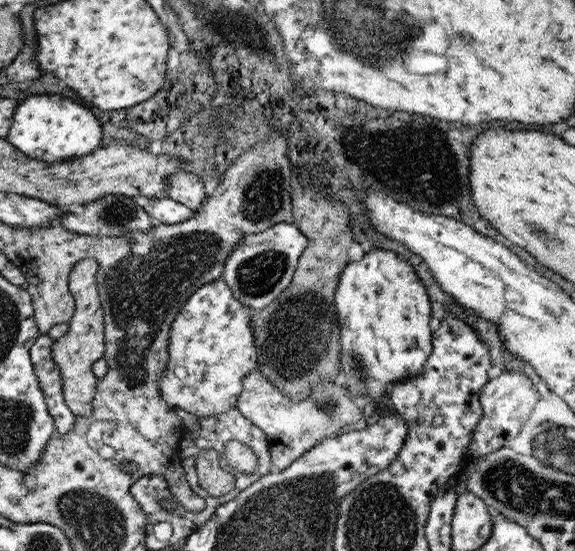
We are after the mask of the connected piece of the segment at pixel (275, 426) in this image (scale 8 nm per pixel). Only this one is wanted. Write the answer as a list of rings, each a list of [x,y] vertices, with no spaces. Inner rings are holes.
[[[257,369],[243,378],[242,387],[235,409],[266,435],[269,441],[269,472],[272,474],[286,469],[292,461],[323,441],[323,438],[332,438],[334,434],[352,430],[350,426],[360,419],[360,410],[364,406],[362,400],[350,399],[344,384],[337,385],[329,378],[318,380],[302,401],[290,401],[280,394]]]

